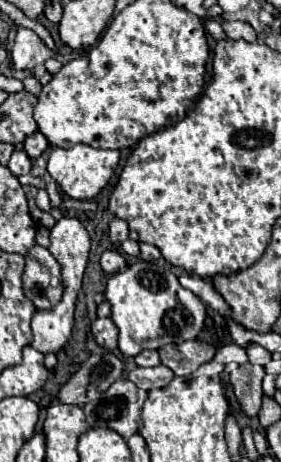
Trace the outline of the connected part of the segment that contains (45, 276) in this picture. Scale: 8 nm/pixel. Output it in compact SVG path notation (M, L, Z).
M35 245L25 255L25 273L23 273L23 293L35 309L51 309L61 301L63 283L61 267L51 257L45 247Z

